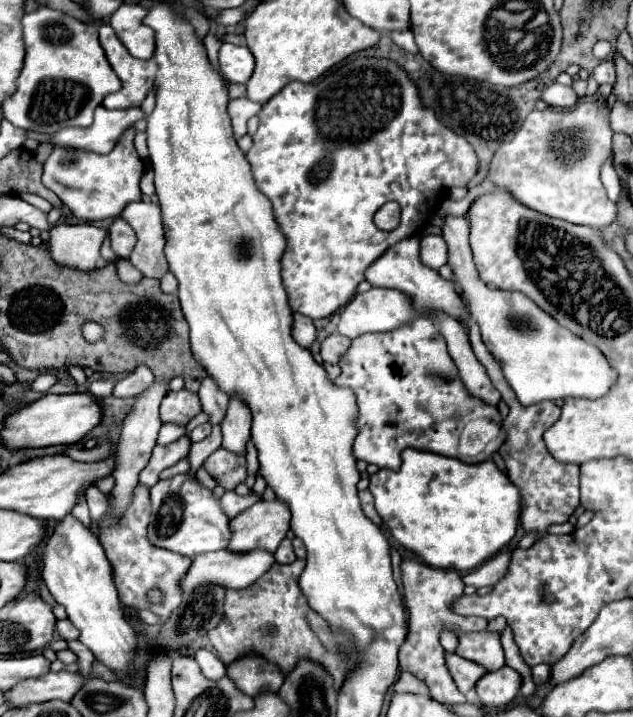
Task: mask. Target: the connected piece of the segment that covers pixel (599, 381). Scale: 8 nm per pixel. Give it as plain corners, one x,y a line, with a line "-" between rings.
447,217
443,225
443,239
449,247
447,265
453,269
459,293
481,329
483,343
499,361
507,383
523,405
567,397
599,399
611,391
617,381
617,371
611,367
607,357
595,349
593,343
573,335
549,313
543,313
543,309
523,293
489,289
479,279
479,273
473,265
469,223
465,217

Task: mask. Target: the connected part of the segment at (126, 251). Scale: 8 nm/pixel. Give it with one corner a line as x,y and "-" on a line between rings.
117,217
113,221
113,225
109,227
109,235
111,235
111,249
115,251
115,255
119,259
129,259
135,243
137,243
137,237
135,237
135,231
131,229
131,225
127,221
123,221
121,217

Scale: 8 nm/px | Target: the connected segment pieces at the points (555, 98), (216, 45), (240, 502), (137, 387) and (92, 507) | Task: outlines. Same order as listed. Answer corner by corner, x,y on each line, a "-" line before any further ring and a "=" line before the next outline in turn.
559,83
549,85
543,91
543,101
547,101
547,105
557,105
557,107
571,107
579,101
579,95
573,91
573,87
565,87
=
207,34
203,40
207,50
208,58
211,61
212,66
215,69
219,69
218,66
218,51
221,46
221,42
213,35
=
225,491
225,495
221,497
221,505
225,507
225,513
229,515
229,517
235,517
235,513
241,513
243,509
247,509
247,507
251,507
255,501
259,501
261,499
261,495
257,495
257,493
249,493
249,495
237,495
235,491
=
139,365
139,367
135,367
133,373
129,373
127,377
123,377
113,387
113,395
115,397
137,397
143,389
147,389
147,385
151,381
155,381
151,369
147,365
=
91,485
85,495
87,495
87,505
89,505
89,511
91,511
91,519
99,521
107,511
107,497
95,485

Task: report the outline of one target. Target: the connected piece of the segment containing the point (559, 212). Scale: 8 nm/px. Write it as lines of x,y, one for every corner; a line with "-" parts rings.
585,101
577,105
573,111
553,111
547,107
545,111
531,111
521,125
521,129
515,133
515,137
509,143
503,143
491,161
489,175
480,185
469,189
468,195
461,201
446,198
440,205
437,213
441,218
446,216
463,216
467,213
471,203
483,193
495,193
495,189
505,189
515,201
525,205
527,209
533,209
537,213
563,219
575,225
589,225
595,229
601,229
609,225
615,219
615,203
609,201
607,191
601,183
601,167
603,163
613,155
613,129
609,125
609,113
611,109
599,109
597,101

